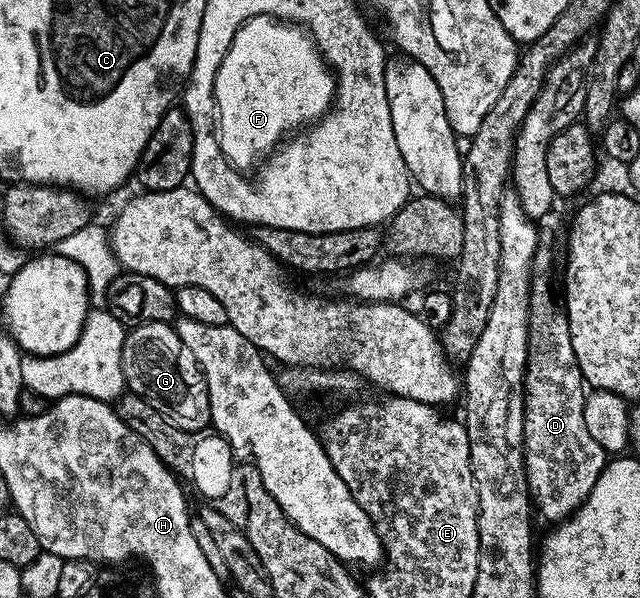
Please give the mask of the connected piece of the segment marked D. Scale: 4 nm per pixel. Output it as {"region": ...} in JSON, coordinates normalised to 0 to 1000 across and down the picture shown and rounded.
{"region":[[[845,385],[841,393],[842,411],[838,415],[838,426],[831,431],[831,490],[828,495],[828,512],[825,515],[825,619],[819,622],[819,789],[825,799],[825,818],[828,833],[834,843],[836,853],[844,855],[858,868],[858,876],[869,878],[897,860],[898,855],[922,831],[922,818],[934,804],[934,798],[942,791],[947,779],[947,756],[928,731],[922,731],[922,717],[916,717],[916,697],[913,696],[913,671],[916,666],[916,642],[913,625],[906,620],[903,604],[897,597],[897,577],[891,570],[891,550],[888,548],[888,528],[878,518],[877,508],[863,495],[863,480],[856,475],[856,452],[863,446],[863,420],[856,411],[863,406],[863,393],[856,386]]]}

